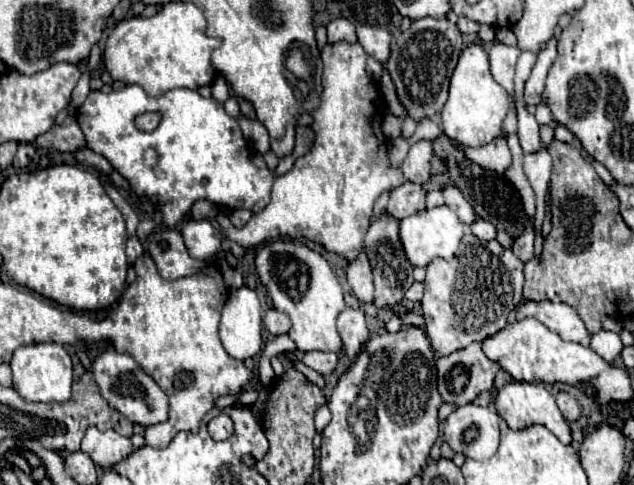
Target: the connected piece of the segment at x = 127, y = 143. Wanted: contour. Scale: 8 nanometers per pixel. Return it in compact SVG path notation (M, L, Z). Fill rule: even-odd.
M139 85L119 91L91 91L75 115L85 143L103 155L131 185L139 201L149 201L161 211L165 227L175 227L197 199L207 199L225 209L249 209L259 213L269 203L273 173L259 169L249 157L249 145L239 123L229 117L221 103L201 97L191 89L171 89L161 97L149 97ZM147 111L161 113L157 129L151 133L135 127L135 117Z

